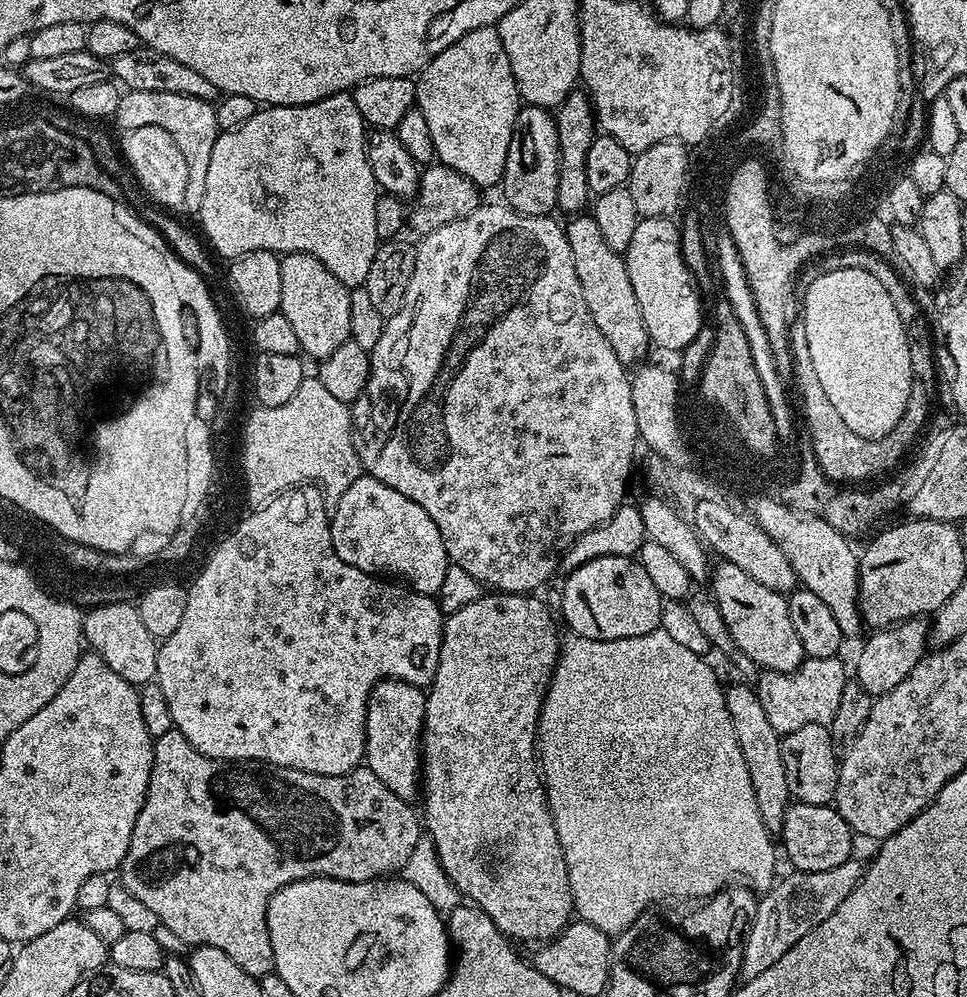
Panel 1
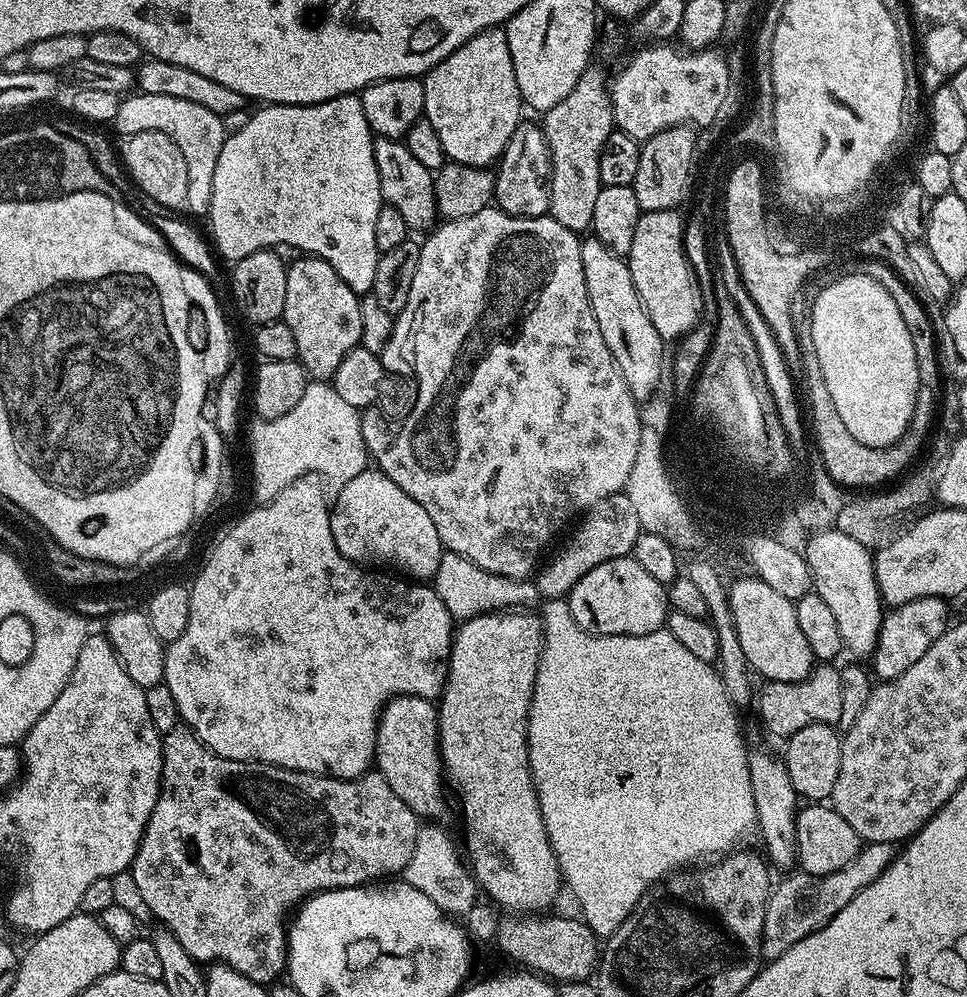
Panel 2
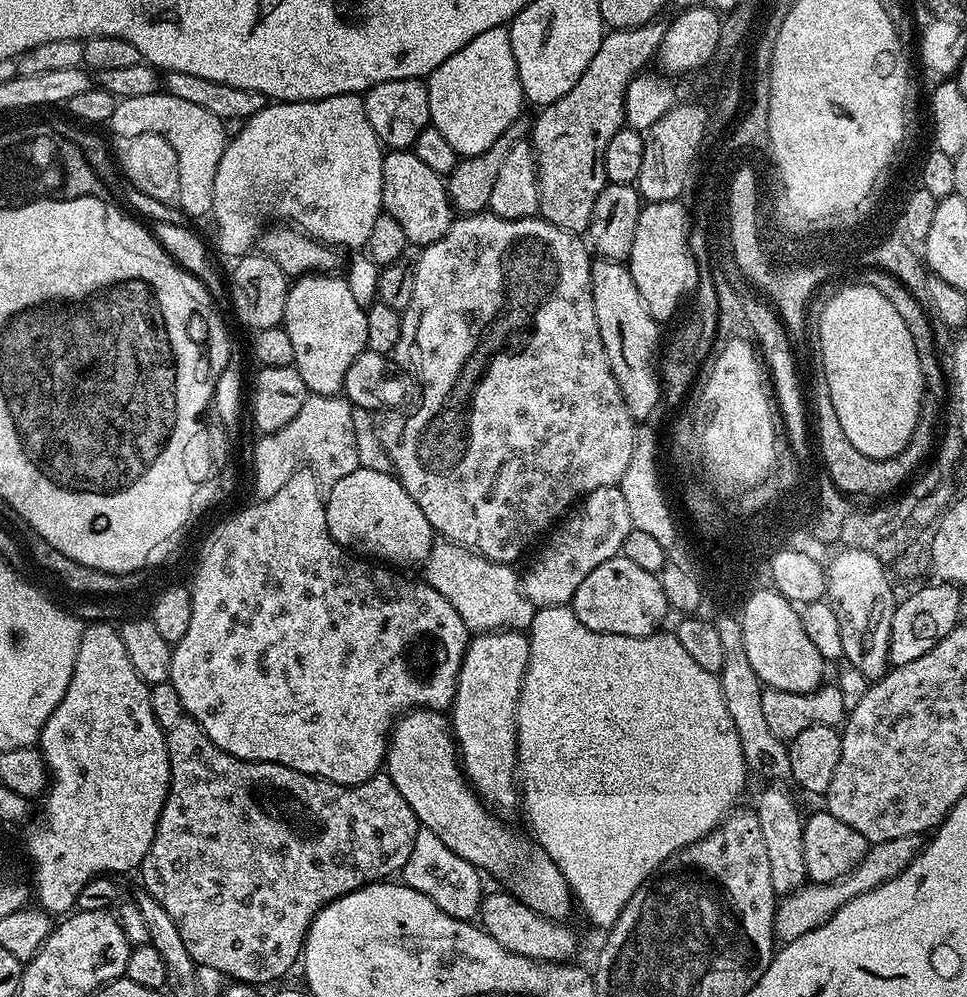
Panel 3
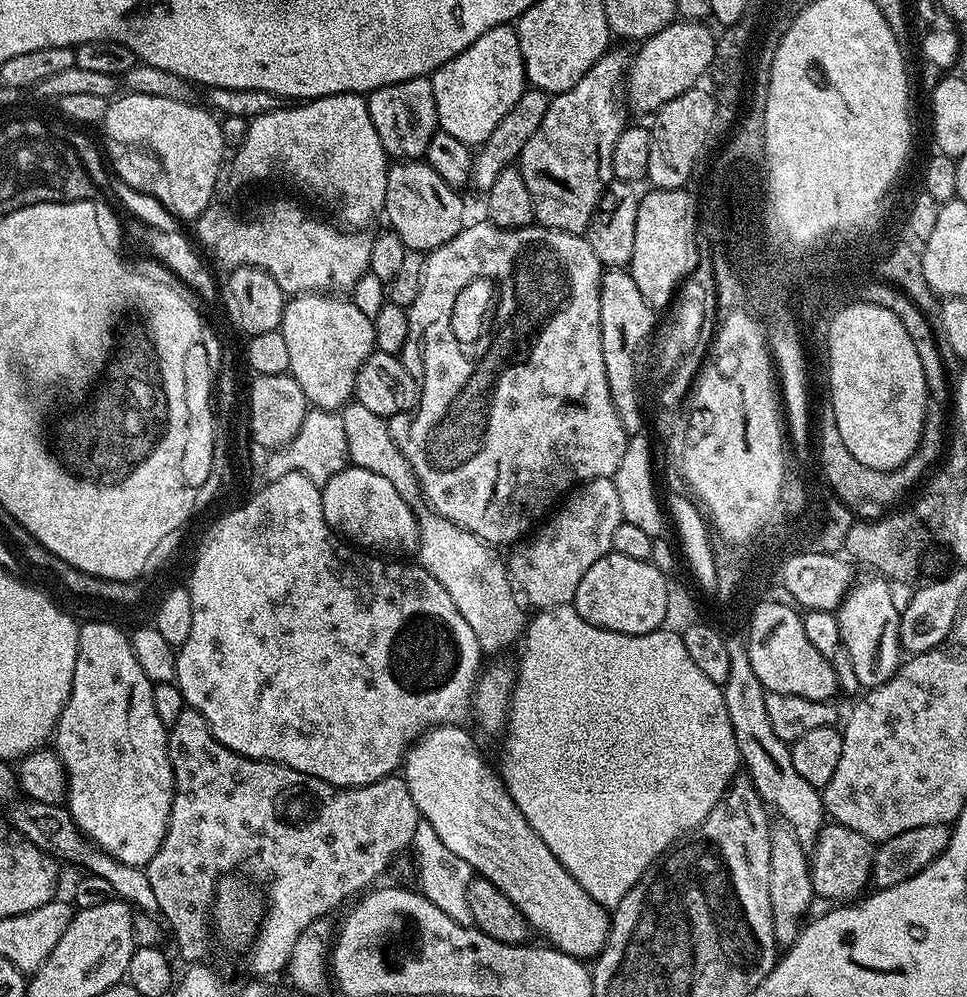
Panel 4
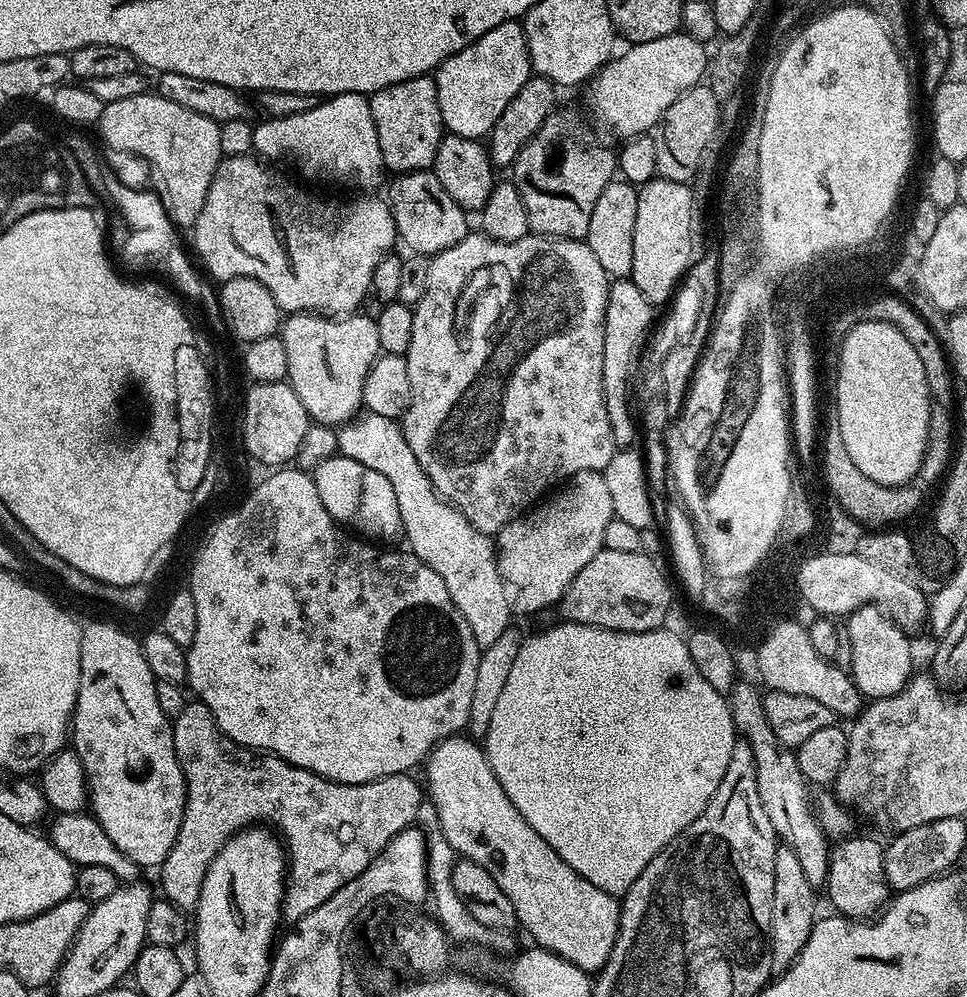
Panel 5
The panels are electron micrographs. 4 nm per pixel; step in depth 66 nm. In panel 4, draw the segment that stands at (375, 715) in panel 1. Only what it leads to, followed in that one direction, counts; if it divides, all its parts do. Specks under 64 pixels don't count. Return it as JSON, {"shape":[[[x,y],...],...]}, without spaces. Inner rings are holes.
{"shape":[[[459,724],[430,728],[404,753],[402,778],[406,782],[406,790],[410,790],[410,798],[414,798],[420,819],[434,826],[434,831],[438,833],[438,838],[442,838],[450,854],[458,854],[458,858],[470,865],[477,877],[494,882],[494,886],[498,886],[498,890],[502,890],[502,894],[506,894],[506,898],[518,906],[533,933],[541,932],[548,939],[545,941],[560,952],[585,962],[591,961],[599,956],[604,943],[608,941],[609,909],[603,903],[600,905],[568,873],[571,872],[569,865],[558,862],[558,858],[550,854],[550,846],[538,838],[538,834],[526,822],[522,810],[518,810],[514,798],[510,798],[501,773],[497,769],[495,772],[484,761],[483,754],[476,749],[475,738],[466,729]]]}

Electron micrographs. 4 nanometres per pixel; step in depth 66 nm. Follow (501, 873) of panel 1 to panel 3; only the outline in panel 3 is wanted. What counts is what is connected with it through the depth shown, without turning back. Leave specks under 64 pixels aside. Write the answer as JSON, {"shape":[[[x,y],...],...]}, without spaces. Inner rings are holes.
{"shape":[[[501,630],[473,635],[462,658],[458,686],[452,699],[450,727],[459,763],[468,783],[497,809],[518,804],[516,711],[527,669],[528,638],[523,631]]]}

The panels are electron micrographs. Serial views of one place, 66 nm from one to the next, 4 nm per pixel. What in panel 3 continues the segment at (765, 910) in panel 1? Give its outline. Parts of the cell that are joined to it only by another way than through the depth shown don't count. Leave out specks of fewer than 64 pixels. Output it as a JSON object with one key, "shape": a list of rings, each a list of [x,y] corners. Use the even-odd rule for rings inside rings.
{"shape":[[[907,836],[906,838],[890,838],[890,842],[878,842],[871,845],[862,858],[862,862],[842,876],[834,878],[834,882],[813,884],[805,882],[798,890],[789,896],[783,897],[777,903],[776,917],[772,931],[781,945],[794,942],[794,938],[802,938],[810,930],[822,926],[834,915],[839,908],[846,906],[850,898],[858,898],[858,894],[866,894],[866,890],[874,890],[902,874],[910,862],[919,854],[922,847],[920,836]]]}

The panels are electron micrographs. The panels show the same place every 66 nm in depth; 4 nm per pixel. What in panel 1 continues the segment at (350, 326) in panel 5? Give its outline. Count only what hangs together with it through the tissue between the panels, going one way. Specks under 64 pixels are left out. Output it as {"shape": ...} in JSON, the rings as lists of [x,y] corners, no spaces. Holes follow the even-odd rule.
{"shape":[[[285,252],[280,256],[280,269],[282,270],[282,302],[281,314],[290,322],[294,334],[298,337],[298,346],[305,357],[313,356],[316,362],[323,362],[338,350],[350,338],[350,290],[318,258],[305,252]]]}

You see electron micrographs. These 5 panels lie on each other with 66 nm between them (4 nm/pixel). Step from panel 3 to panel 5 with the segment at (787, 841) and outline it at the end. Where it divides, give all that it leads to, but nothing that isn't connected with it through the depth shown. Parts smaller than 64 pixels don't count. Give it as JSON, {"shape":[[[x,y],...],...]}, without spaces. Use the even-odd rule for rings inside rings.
{"shape":[[[777,847],[774,854],[774,898],[770,902],[770,950],[772,951],[773,973],[783,974],[798,958],[802,946],[812,933],[812,925],[818,919],[816,913],[817,889],[806,882],[806,873],[802,871],[794,850]]]}

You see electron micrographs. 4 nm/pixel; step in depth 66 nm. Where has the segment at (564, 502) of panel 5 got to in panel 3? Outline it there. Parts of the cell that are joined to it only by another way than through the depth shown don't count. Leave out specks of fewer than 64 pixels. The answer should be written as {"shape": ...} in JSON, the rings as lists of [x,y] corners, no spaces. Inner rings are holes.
{"shape":[[[618,486],[594,490],[547,533],[543,541],[544,549],[533,558],[532,565],[522,572],[526,598],[530,598],[537,609],[559,604],[571,605],[586,574],[602,566],[602,562],[621,555],[626,534],[630,534],[632,530],[630,510],[626,507],[626,498],[622,498],[622,490]]]}

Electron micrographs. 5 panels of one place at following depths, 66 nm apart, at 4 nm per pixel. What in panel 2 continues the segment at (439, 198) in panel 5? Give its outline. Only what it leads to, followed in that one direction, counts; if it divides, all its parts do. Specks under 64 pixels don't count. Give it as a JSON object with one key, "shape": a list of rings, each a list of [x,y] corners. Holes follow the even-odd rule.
{"shape":[[[376,136],[372,142],[374,162],[378,166],[378,182],[384,204],[398,210],[409,230],[428,230],[437,223],[436,195],[434,194],[434,174],[404,145],[403,140]]]}

